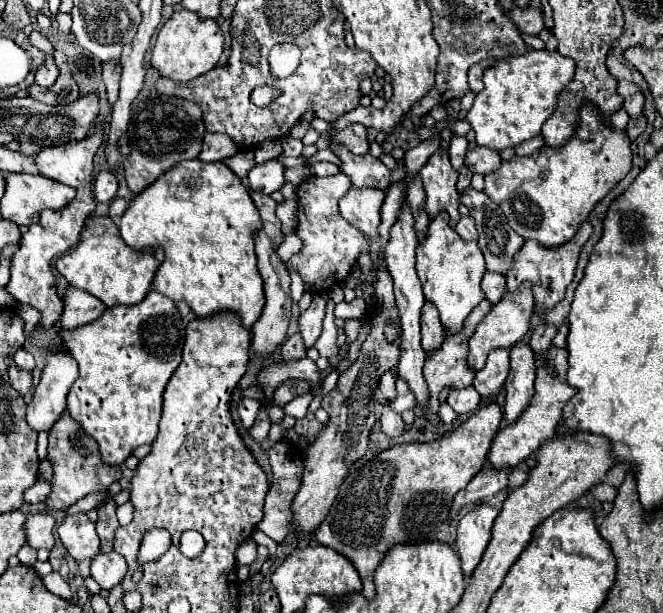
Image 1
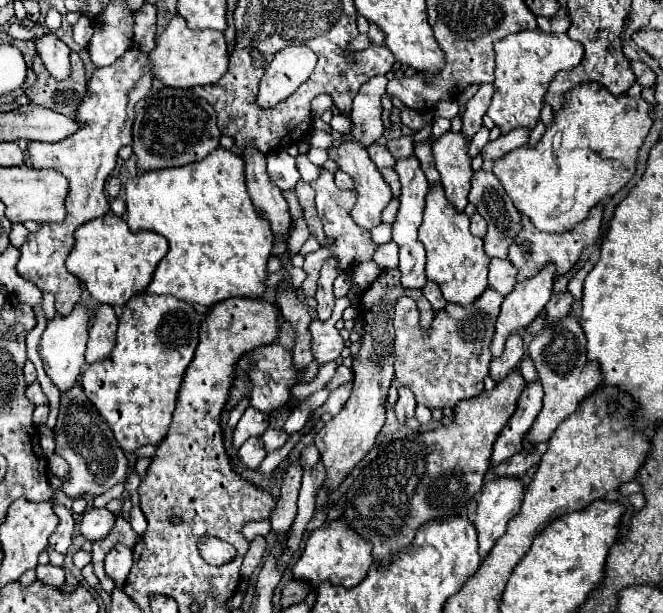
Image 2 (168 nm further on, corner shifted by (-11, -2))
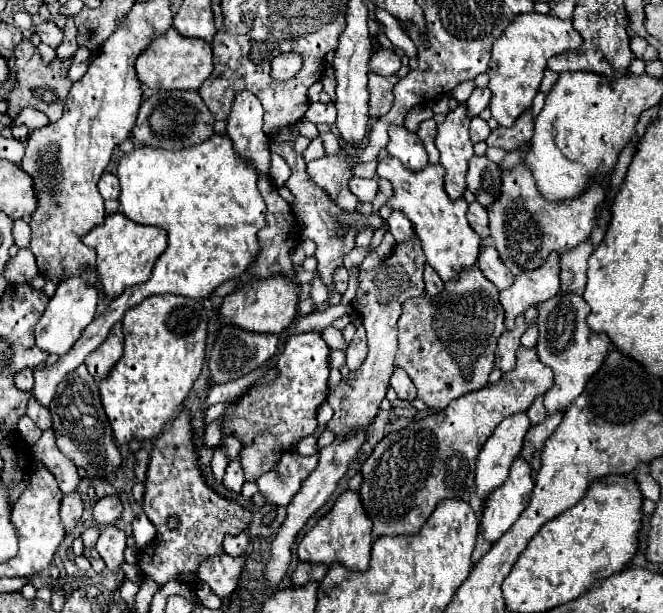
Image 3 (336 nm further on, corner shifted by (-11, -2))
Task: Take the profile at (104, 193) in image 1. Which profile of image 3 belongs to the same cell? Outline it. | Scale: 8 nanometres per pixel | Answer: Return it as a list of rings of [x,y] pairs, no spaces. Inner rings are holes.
[[[104,172],[100,182],[98,182],[98,190],[102,194],[102,198],[112,198],[112,200],[118,200],[118,194],[120,194],[120,188],[118,188],[118,178],[110,172]]]

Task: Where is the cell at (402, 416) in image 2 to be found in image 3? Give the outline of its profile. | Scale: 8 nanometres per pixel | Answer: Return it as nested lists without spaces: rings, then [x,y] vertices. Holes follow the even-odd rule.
[[[396,366],[396,370],[392,372],[392,378],[390,378],[390,386],[396,390],[398,398],[400,400],[412,400],[416,398],[416,388],[412,384],[412,380],[406,376],[406,372],[402,368]]]

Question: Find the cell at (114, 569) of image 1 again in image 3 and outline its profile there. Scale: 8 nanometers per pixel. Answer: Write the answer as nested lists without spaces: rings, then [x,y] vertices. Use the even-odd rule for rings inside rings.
[[[104,526],[102,534],[96,542],[96,550],[102,556],[102,560],[106,562],[106,568],[112,572],[120,570],[120,564],[124,562],[124,550],[126,550],[126,534],[112,526]]]

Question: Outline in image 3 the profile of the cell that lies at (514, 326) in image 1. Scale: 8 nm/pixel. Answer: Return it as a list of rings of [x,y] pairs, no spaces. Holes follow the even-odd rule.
[[[552,252],[548,260],[536,268],[516,276],[514,284],[500,292],[500,304],[506,312],[506,328],[514,328],[516,316],[524,314],[528,306],[552,298],[560,290],[560,254]]]

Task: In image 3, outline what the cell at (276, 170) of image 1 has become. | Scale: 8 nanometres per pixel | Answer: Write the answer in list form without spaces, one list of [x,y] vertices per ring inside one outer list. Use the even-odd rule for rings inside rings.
[[[272,154],[272,158],[270,158],[270,170],[268,172],[270,172],[270,180],[272,180],[272,184],[276,188],[284,186],[284,182],[290,176],[290,168],[288,168],[286,160],[282,156],[278,156],[278,154]]]

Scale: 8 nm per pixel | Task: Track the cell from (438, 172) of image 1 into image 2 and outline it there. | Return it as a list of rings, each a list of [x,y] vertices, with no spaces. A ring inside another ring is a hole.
[[[446,132],[432,144],[432,158],[434,166],[440,172],[442,188],[446,200],[458,210],[464,212],[468,204],[472,168],[468,158],[468,140],[462,134]]]

